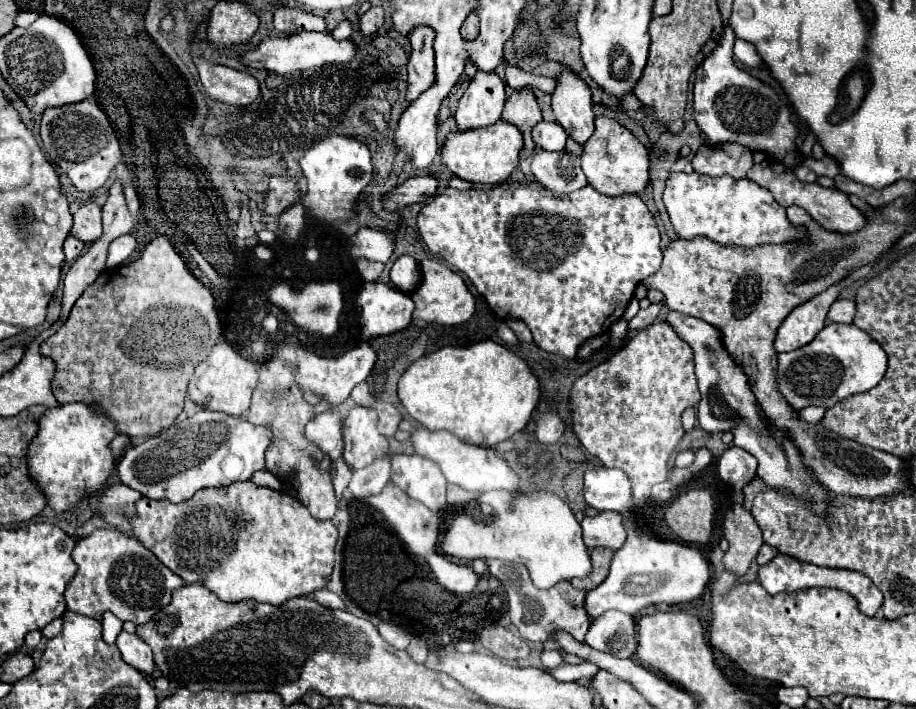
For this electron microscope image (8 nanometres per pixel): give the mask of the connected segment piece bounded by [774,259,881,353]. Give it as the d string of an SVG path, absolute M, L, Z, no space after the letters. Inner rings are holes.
M881 259L874 261L864 267L854 270L842 281L828 287L820 295L812 297L810 301L798 305L778 327L776 339L774 339L774 349L780 351L794 351L806 343L810 343L816 333L824 327L824 319L828 315L830 305L838 299L840 291L844 287L849 287L853 282L869 277L872 268Z

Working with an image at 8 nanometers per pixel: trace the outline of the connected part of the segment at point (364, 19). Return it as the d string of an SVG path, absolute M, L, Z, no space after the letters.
M370 7L362 17L360 17L360 29L364 35L376 33L384 25L384 9L382 7Z

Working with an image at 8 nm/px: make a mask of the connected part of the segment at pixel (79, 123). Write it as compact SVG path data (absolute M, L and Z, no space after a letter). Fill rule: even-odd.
M92 99L46 109L46 113L42 115L40 135L42 135L44 149L48 153L48 159L56 163L70 177L70 181L78 191L92 193L100 189L106 183L110 171L120 163L122 153L120 153L120 143L116 139L116 133L108 117Z

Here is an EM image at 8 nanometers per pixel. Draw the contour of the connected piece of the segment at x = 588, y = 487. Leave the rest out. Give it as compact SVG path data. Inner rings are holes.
M592 469L584 475L584 501L598 511L628 511L630 479L620 469Z

